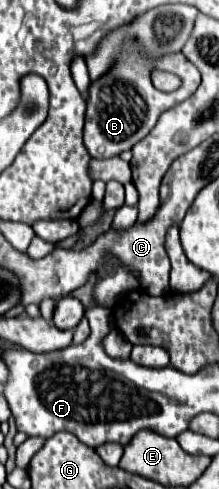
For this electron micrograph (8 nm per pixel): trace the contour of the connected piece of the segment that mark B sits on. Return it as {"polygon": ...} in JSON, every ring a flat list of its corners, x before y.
{"polygon":[[128,47,116,65,98,81,92,81,88,93,88,109,84,123,84,145,94,159,110,159,120,155,122,151,130,151,140,139,144,139,150,129,156,125,158,117,170,107,188,99,200,85,198,69,186,61,182,53,174,53,170,57,162,57,156,61,156,67,168,73,174,73,182,79,180,89,172,93,158,91,150,81,150,65,140,57,136,47]]}

